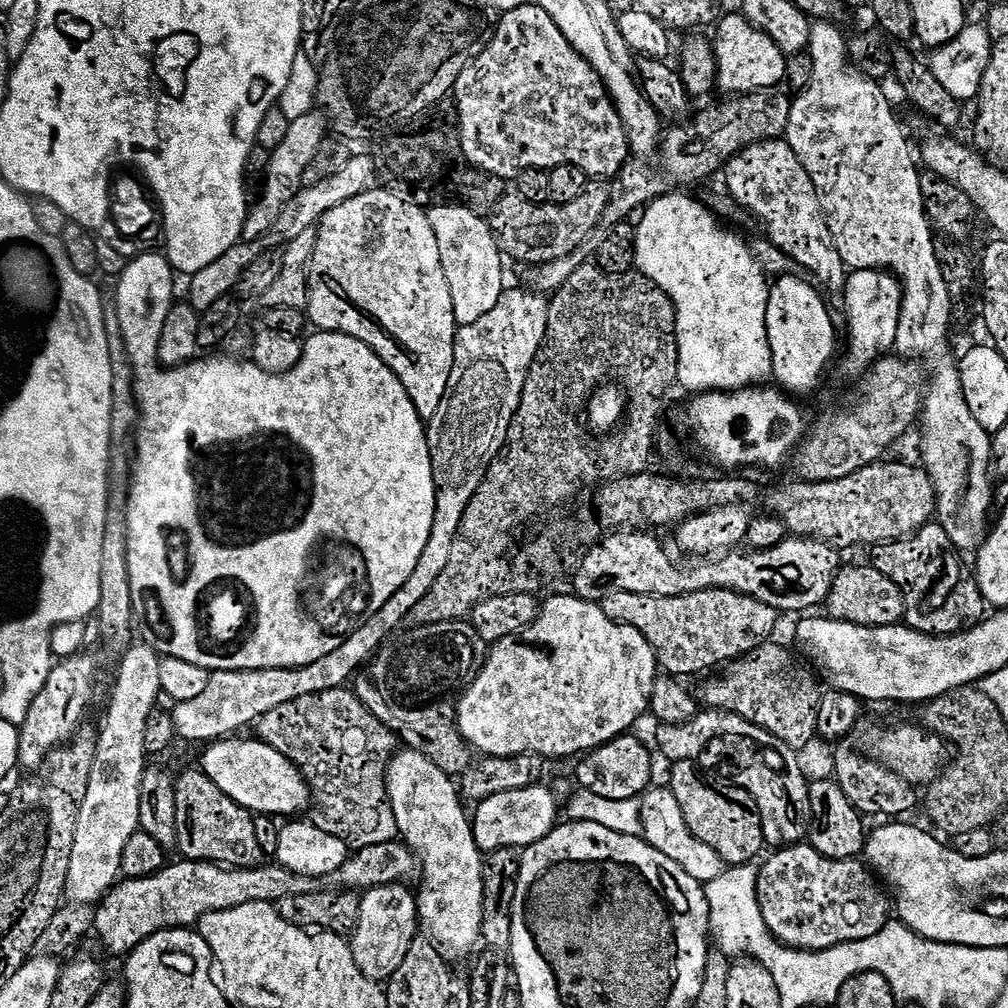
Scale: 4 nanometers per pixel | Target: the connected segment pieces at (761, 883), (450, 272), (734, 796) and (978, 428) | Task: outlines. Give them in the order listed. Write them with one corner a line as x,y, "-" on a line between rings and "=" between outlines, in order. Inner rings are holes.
807,842
789,844
772,853
773,856
764,865
762,863
759,865
756,894
762,918
781,944
814,952
862,938
874,938
878,930
882,930
890,923
889,893
882,887
881,881
859,859
826,858
818,854
818,850
814,850
=
459,203
442,204
428,212
430,226
434,226
434,234
438,238
446,282
450,282
450,298
454,298
454,318
460,326
478,322
478,318
490,314
506,291
505,257
496,243
491,223
485,217
483,220
480,214
=
681,758
675,761
668,787
676,798
681,821
688,832
701,844
714,849
727,865
736,867
757,859
766,843
761,822
763,811
756,799
747,789
707,773
694,761
=
927,392
923,420
918,432
919,463
937,495
937,523
944,528
957,551
975,553
981,539
987,535
986,509
991,506
994,496
989,476
993,437
982,427
965,393

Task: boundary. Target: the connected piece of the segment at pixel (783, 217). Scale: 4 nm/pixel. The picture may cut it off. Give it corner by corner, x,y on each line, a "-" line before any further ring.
787,139
767,140
742,150
722,169
724,184
731,199
753,212
764,223
772,244
785,252
825,293
843,293
849,273
834,246
828,220
822,210
822,202
816,193
810,174
798,162
798,154
788,145

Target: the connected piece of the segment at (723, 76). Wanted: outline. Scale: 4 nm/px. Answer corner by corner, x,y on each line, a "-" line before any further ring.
719,17
715,25
716,40
716,84
724,94
743,94
775,89
784,80
788,72
789,57
762,30
751,24
749,17

